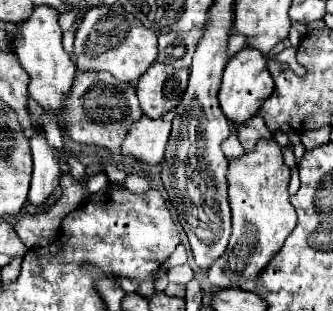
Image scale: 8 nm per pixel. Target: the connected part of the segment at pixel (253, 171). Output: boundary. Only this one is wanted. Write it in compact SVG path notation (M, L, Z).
M260 138L260 142L252 148L246 150L240 158L232 158L228 164L228 200L232 208L232 236L228 242L228 250L220 260L216 260L210 268L210 282L220 288L234 288L236 286L236 272L244 278L254 278L276 254L276 250L282 248L286 236L294 230L296 226L296 210L290 204L290 194L288 194L288 184L290 184L290 168L284 162L282 146L274 138Z

